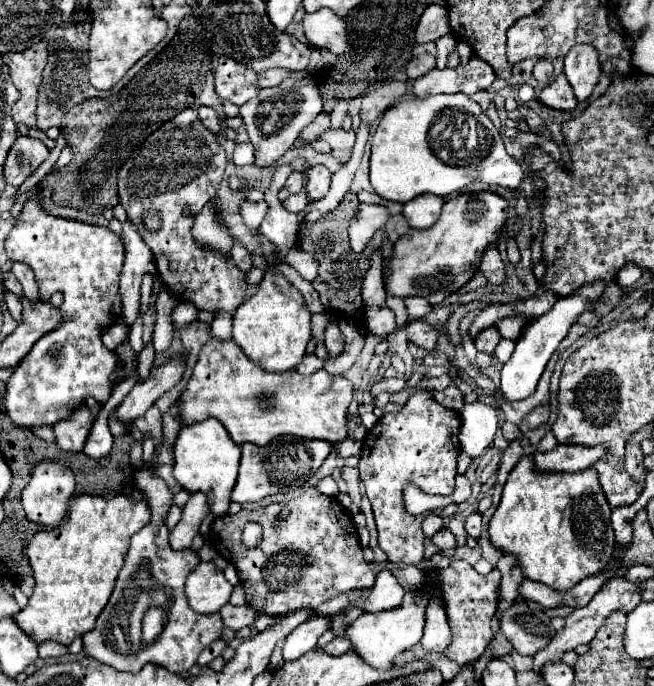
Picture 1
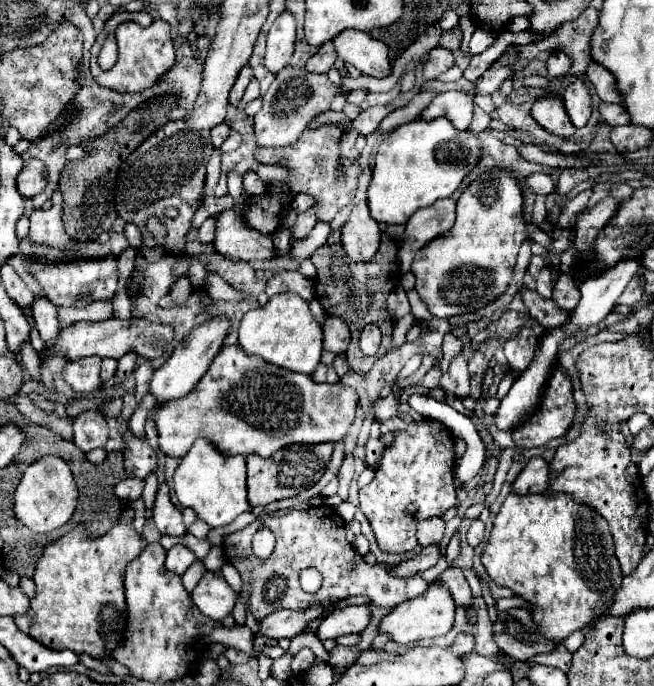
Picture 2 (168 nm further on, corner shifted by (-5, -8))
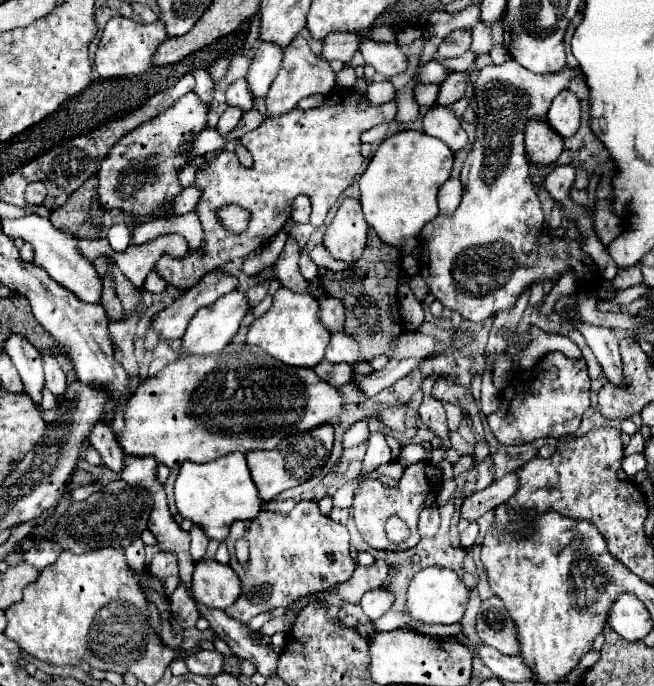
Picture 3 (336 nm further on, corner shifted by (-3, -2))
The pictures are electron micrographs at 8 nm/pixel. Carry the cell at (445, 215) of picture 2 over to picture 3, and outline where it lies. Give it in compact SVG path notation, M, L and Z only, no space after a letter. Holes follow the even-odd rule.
M450 177L444 187L438 193L438 205L440 205L440 213L448 215L454 213L456 207L462 201L462 183L458 177Z

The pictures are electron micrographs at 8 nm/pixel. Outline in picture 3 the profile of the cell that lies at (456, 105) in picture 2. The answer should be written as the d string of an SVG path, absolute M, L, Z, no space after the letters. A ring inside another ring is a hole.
M432 107L424 117L424 133L442 139L452 153L462 151L468 145L468 137L464 133L464 129L460 127L460 119L448 109L448 107Z

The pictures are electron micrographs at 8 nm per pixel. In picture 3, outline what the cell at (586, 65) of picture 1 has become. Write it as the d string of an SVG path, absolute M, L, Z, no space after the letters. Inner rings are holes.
M560 91L548 111L548 125L562 137L572 137L580 127L580 101L570 91Z

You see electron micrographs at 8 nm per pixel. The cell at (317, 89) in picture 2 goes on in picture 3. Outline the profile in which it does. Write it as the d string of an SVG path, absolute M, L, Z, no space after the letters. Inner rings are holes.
M296 35L292 39L292 43L284 49L284 59L282 59L282 67L278 71L278 77L274 79L268 97L266 97L266 115L268 117L278 117L284 115L288 111L292 111L300 99L320 93L320 95L328 95L332 91L336 83L336 75L330 69L328 61L324 61L322 57L314 55L312 49L308 47L308 41L302 35Z

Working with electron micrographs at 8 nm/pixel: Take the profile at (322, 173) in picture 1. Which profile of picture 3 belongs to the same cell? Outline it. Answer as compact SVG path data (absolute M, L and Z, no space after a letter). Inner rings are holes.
M288 237L276 263L266 269L266 277L280 281L280 285L290 291L308 293L308 281L298 271L298 259L300 259L300 249L298 249L296 241L292 237Z

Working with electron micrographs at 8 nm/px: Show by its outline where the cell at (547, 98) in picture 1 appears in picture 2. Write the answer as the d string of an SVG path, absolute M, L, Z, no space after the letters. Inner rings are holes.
M562 97L536 99L530 113L544 129L548 129L550 133L556 133L560 137L572 137L576 131L576 127L570 123L570 117L566 115Z

